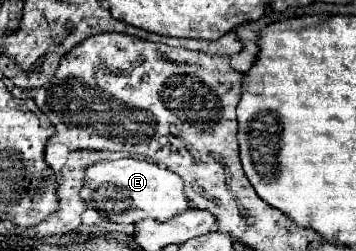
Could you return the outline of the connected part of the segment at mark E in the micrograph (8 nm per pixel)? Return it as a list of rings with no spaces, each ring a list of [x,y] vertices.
[[[117,159],[91,165],[81,189],[81,199],[101,217],[113,223],[137,223],[143,219],[167,221],[189,207],[189,199],[183,191],[183,179],[155,163],[137,161],[137,159]]]

